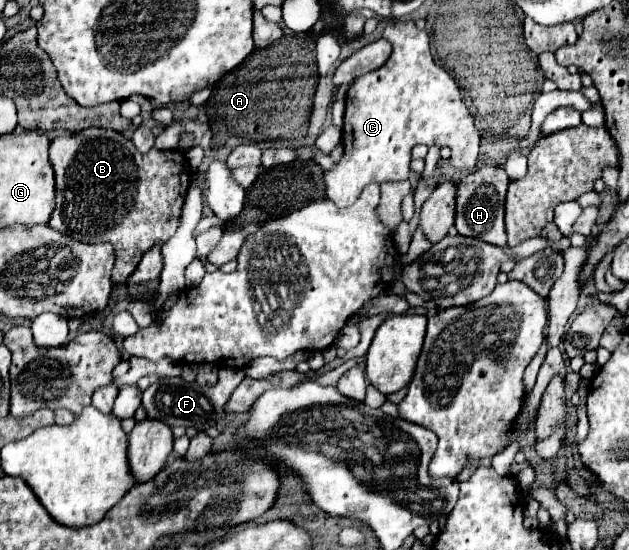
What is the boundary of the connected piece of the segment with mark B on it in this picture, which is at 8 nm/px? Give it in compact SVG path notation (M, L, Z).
M88 128L72 136L58 136L50 144L50 164L56 174L56 208L50 216L50 226L80 242L110 242L116 250L112 282L126 282L136 270L142 254L152 246L164 244L178 228L182 204L188 192L192 168L180 150L152 148L140 154L130 138L114 130Z

